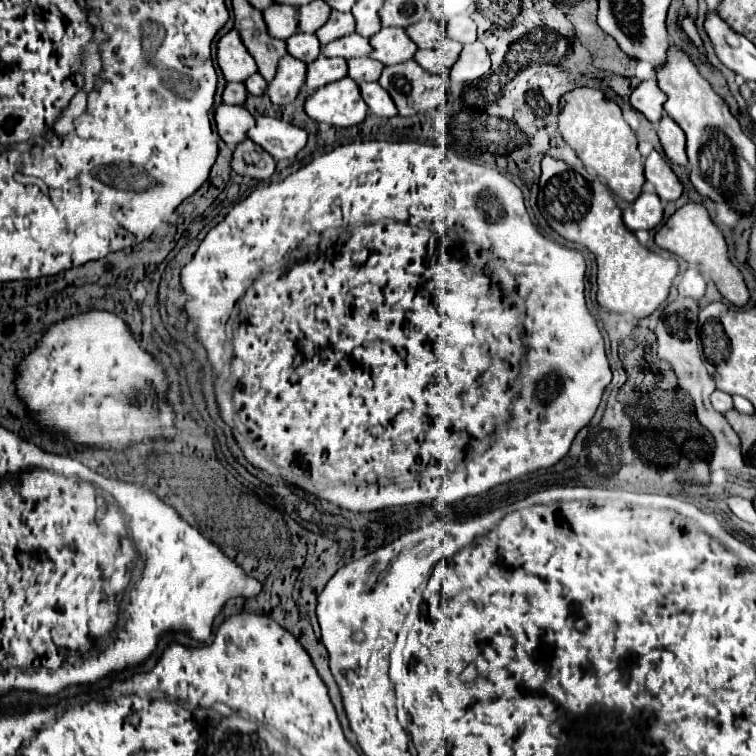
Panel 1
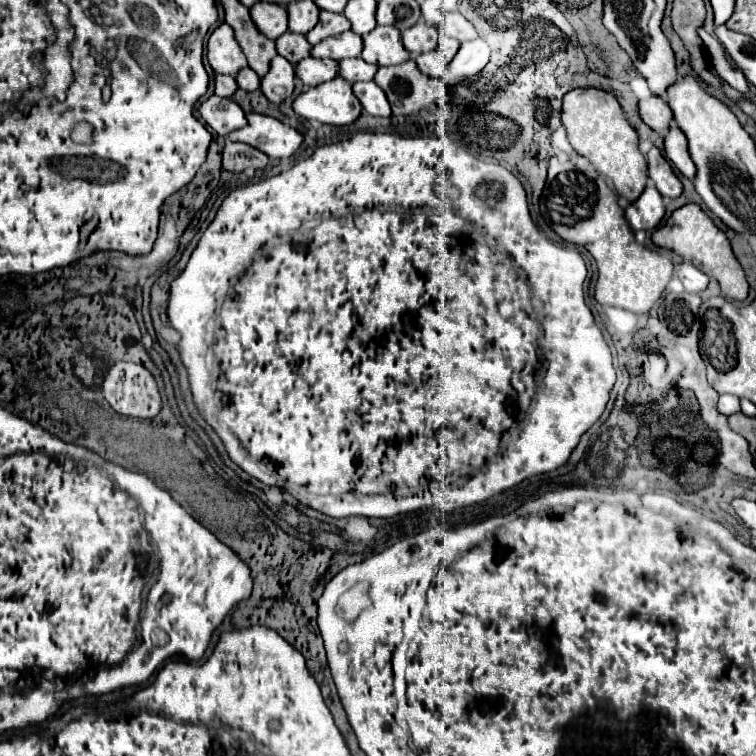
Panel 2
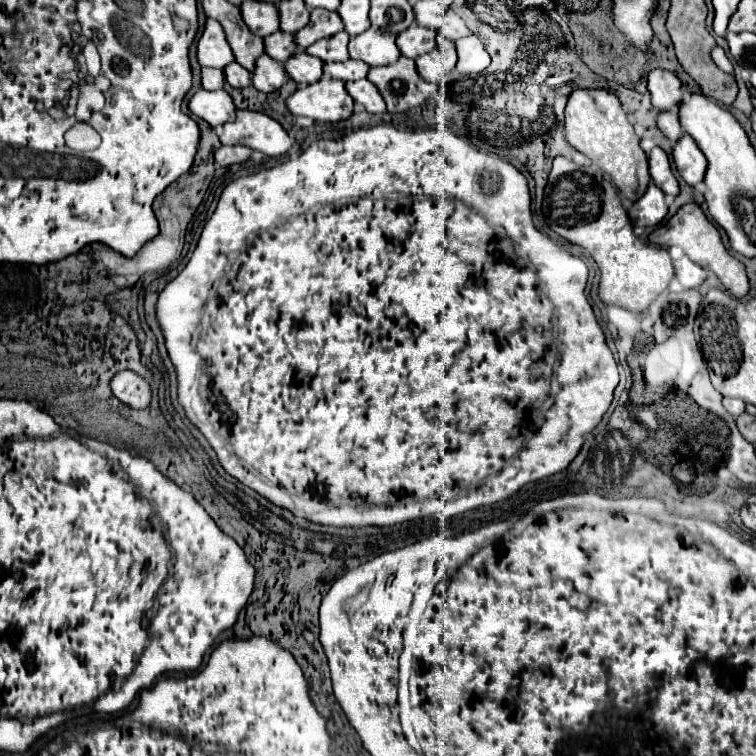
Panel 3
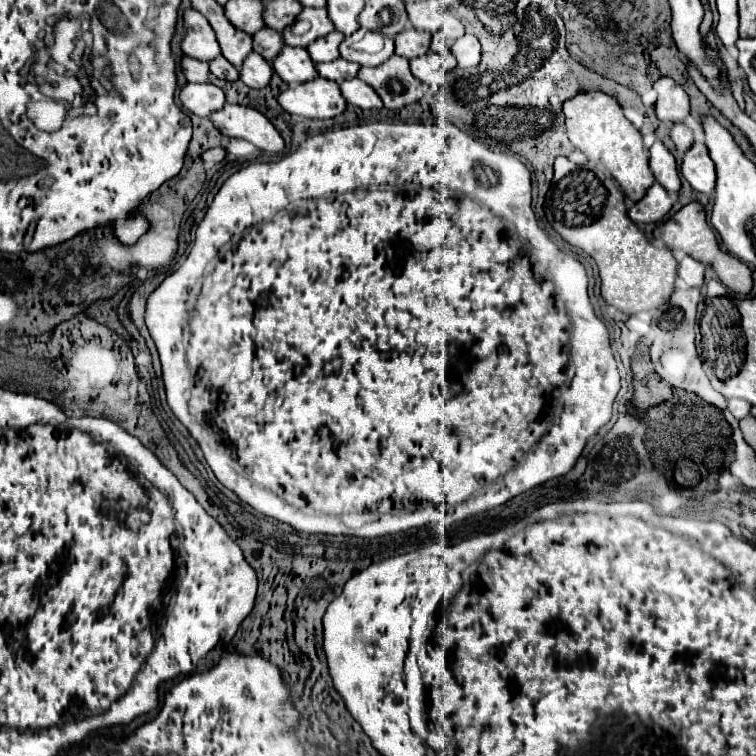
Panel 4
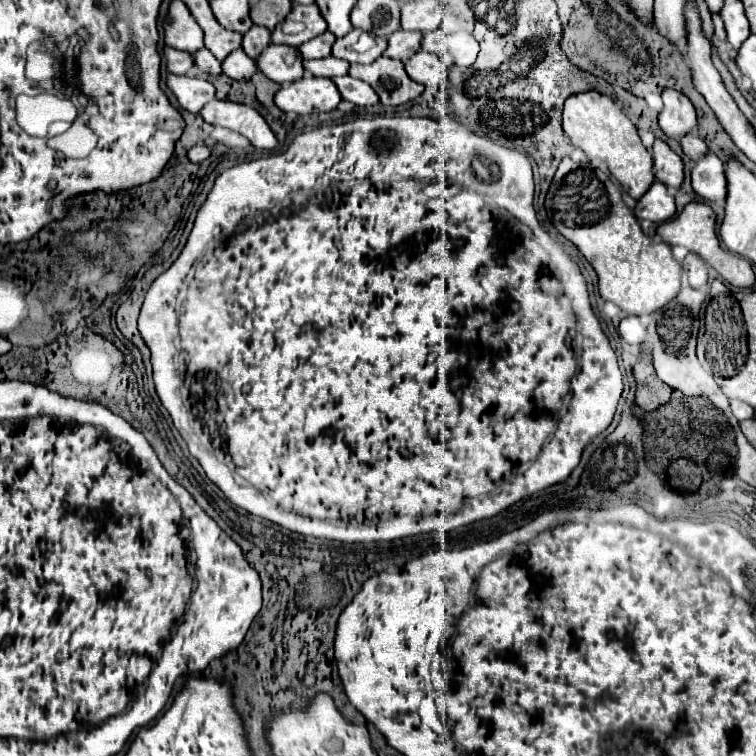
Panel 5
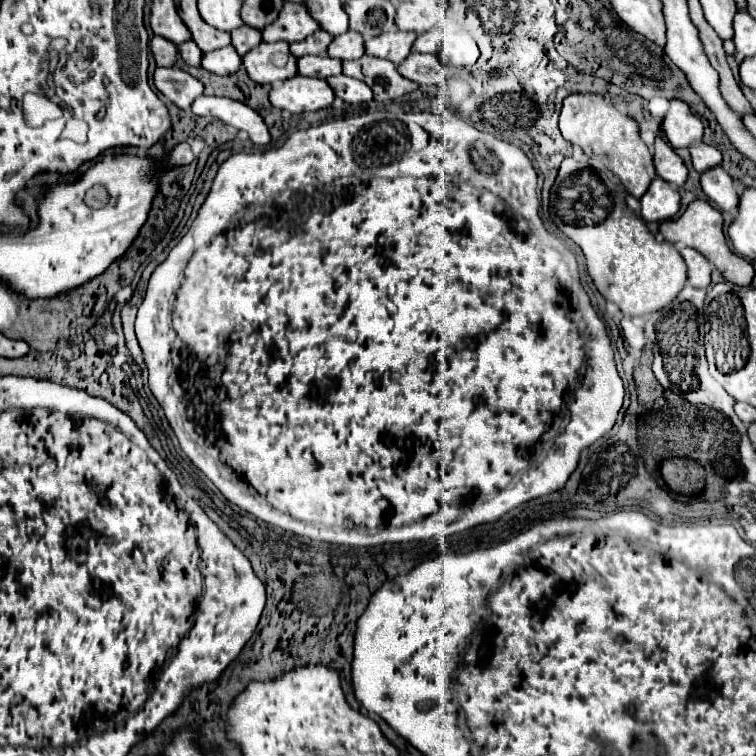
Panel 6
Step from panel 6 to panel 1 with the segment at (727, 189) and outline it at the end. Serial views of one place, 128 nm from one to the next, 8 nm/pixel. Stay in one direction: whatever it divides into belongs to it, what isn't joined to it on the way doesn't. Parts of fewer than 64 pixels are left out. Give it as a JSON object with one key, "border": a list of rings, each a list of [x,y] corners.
{"border":[[[662,116],[662,120],[656,124],[664,154],[670,158],[670,162],[678,164],[678,166],[686,166],[688,158],[686,158],[686,140],[684,140],[684,132],[678,128],[678,124],[670,118],[670,116]]]}

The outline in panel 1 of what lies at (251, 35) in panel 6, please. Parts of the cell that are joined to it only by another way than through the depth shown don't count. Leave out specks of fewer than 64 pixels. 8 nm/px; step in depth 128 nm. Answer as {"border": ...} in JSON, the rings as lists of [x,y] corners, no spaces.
{"border":[[[296,32],[294,36],[290,36],[286,40],[286,50],[296,60],[302,60],[302,62],[310,64],[312,60],[316,60],[320,56],[320,42],[316,40],[314,34]]]}

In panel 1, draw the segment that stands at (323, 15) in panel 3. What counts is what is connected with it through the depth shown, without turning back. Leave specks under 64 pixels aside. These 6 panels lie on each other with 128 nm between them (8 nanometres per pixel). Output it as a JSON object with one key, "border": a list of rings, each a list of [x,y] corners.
{"border":[[[332,10],[328,22],[316,30],[316,38],[320,40],[320,44],[328,44],[336,38],[352,34],[354,26],[356,26],[356,22],[354,22],[352,14],[340,14],[340,12]]]}

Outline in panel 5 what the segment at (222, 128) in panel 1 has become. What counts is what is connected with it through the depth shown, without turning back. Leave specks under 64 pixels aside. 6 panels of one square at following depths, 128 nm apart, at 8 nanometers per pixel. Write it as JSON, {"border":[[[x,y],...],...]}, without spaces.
{"border":[[[168,74],[166,86],[176,96],[178,104],[188,112],[200,112],[202,104],[214,98],[214,86],[208,80],[202,78],[190,78],[190,76],[176,76]]]}

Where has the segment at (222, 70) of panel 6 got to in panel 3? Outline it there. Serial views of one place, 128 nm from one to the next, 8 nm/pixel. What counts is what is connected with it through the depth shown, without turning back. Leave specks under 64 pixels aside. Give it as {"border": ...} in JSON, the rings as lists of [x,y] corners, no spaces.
{"border":[[[262,54],[256,60],[256,68],[250,74],[252,86],[260,92],[274,92],[286,82],[286,72],[284,66],[276,60],[272,60],[268,54]]]}

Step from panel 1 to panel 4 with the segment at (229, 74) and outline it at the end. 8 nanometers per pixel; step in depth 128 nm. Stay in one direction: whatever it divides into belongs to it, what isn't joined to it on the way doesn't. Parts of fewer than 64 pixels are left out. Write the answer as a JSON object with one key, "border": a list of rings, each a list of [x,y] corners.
{"border":[[[188,8],[184,12],[184,26],[186,26],[186,32],[180,40],[180,50],[186,56],[200,58],[206,62],[206,60],[212,60],[212,56],[220,54],[212,26],[206,24],[206,20],[204,20],[204,16],[200,16],[200,12],[196,12],[194,8]]]}

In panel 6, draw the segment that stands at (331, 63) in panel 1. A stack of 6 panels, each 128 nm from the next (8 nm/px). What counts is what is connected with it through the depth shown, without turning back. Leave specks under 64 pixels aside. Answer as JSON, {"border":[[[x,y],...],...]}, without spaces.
{"border":[[[262,42],[242,58],[242,66],[250,76],[250,80],[258,84],[282,82],[296,74],[296,58],[290,54],[288,42],[274,42],[274,44]]]}

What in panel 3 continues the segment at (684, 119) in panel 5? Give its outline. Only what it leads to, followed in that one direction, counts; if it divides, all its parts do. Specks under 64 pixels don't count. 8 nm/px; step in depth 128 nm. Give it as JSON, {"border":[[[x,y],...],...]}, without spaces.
{"border":[[[652,70],[648,74],[648,92],[652,96],[652,106],[658,112],[676,110],[682,102],[682,84],[668,70]]]}

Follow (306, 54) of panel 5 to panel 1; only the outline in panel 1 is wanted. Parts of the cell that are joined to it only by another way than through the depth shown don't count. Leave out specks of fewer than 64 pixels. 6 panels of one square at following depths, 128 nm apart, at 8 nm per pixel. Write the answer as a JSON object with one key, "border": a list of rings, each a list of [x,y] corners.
{"border":[[[348,34],[344,38],[336,38],[330,44],[322,46],[322,56],[338,56],[344,60],[356,58],[356,56],[368,56],[368,40],[360,34]]]}

